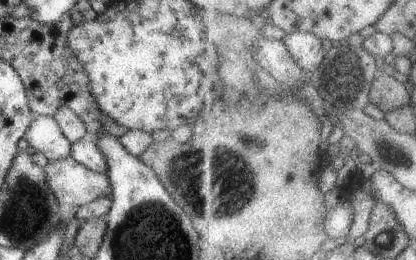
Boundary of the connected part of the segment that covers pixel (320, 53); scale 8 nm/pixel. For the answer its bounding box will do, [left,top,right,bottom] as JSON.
[285,31,326,74]

